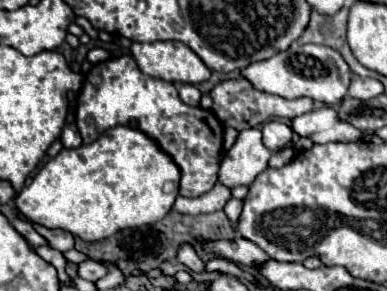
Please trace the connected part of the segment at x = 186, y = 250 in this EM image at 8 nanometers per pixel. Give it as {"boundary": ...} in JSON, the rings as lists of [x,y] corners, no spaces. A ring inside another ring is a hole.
{"boundary":[[[190,244],[180,246],[180,252],[178,252],[178,262],[182,262],[188,270],[192,270],[192,272],[196,272],[196,274],[204,272],[204,266],[206,266],[206,264],[198,258],[198,254],[194,252],[194,246],[190,246]]]}

